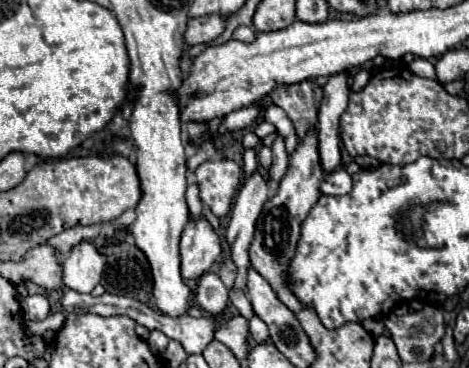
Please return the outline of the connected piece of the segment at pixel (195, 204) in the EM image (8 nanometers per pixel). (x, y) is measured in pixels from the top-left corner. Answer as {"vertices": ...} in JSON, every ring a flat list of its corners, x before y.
{"vertices":[[197,185,187,187,187,205,189,205,189,217,199,219,201,217,201,199,199,199,199,189]]}

